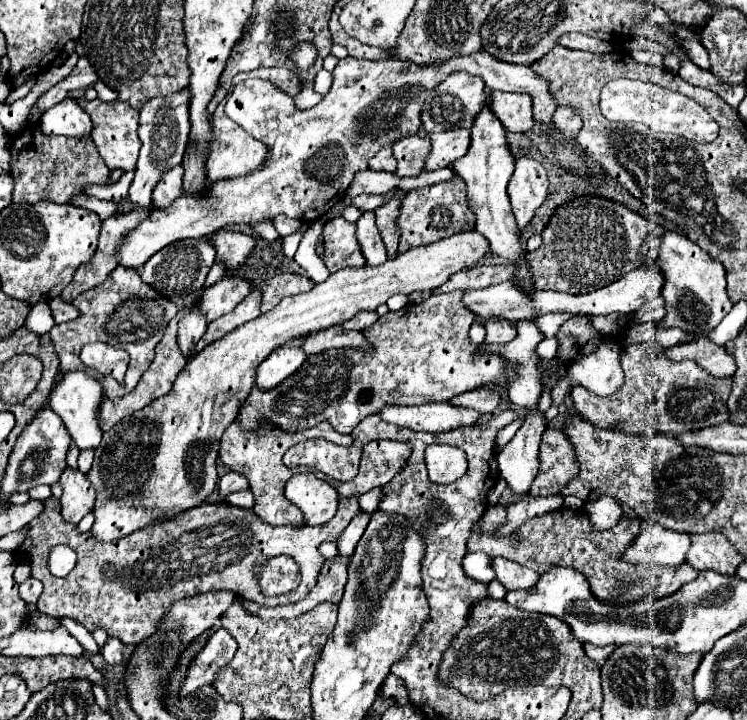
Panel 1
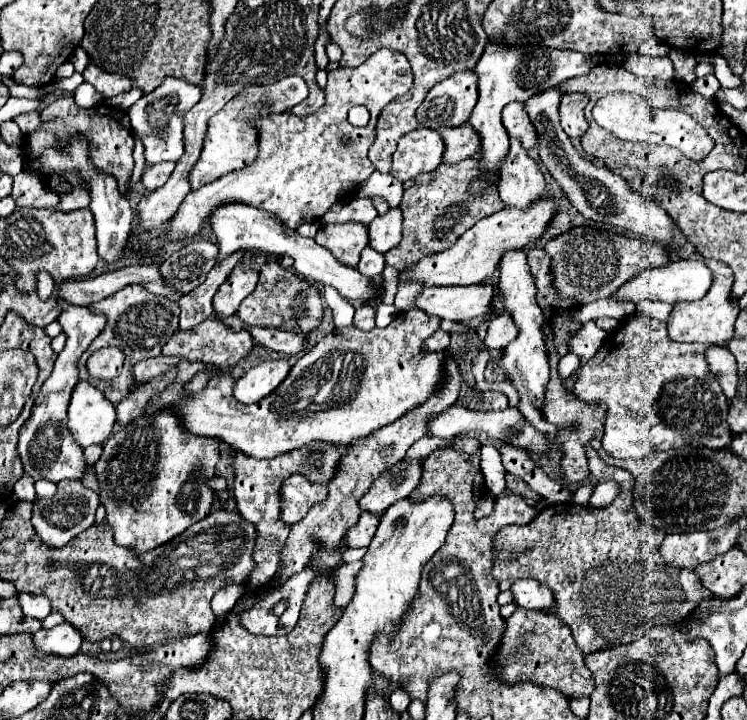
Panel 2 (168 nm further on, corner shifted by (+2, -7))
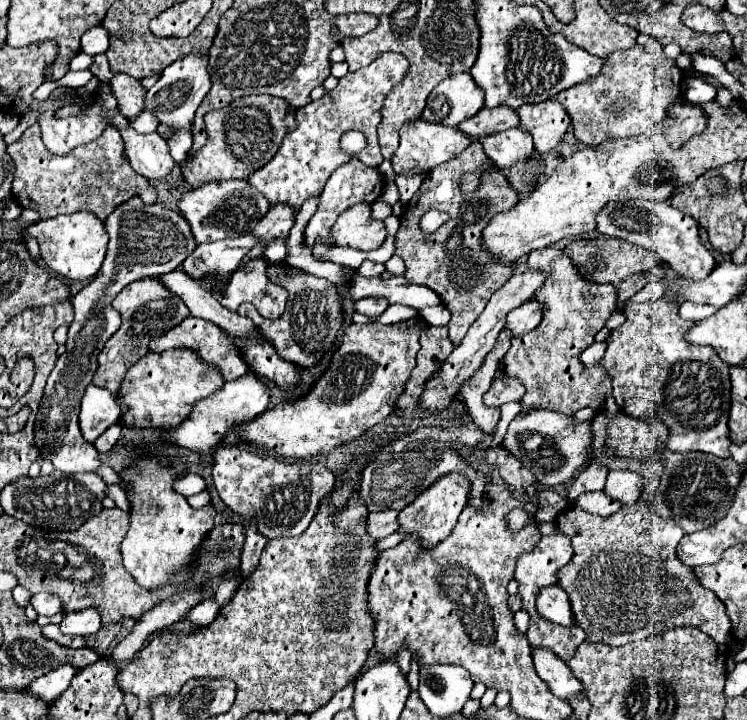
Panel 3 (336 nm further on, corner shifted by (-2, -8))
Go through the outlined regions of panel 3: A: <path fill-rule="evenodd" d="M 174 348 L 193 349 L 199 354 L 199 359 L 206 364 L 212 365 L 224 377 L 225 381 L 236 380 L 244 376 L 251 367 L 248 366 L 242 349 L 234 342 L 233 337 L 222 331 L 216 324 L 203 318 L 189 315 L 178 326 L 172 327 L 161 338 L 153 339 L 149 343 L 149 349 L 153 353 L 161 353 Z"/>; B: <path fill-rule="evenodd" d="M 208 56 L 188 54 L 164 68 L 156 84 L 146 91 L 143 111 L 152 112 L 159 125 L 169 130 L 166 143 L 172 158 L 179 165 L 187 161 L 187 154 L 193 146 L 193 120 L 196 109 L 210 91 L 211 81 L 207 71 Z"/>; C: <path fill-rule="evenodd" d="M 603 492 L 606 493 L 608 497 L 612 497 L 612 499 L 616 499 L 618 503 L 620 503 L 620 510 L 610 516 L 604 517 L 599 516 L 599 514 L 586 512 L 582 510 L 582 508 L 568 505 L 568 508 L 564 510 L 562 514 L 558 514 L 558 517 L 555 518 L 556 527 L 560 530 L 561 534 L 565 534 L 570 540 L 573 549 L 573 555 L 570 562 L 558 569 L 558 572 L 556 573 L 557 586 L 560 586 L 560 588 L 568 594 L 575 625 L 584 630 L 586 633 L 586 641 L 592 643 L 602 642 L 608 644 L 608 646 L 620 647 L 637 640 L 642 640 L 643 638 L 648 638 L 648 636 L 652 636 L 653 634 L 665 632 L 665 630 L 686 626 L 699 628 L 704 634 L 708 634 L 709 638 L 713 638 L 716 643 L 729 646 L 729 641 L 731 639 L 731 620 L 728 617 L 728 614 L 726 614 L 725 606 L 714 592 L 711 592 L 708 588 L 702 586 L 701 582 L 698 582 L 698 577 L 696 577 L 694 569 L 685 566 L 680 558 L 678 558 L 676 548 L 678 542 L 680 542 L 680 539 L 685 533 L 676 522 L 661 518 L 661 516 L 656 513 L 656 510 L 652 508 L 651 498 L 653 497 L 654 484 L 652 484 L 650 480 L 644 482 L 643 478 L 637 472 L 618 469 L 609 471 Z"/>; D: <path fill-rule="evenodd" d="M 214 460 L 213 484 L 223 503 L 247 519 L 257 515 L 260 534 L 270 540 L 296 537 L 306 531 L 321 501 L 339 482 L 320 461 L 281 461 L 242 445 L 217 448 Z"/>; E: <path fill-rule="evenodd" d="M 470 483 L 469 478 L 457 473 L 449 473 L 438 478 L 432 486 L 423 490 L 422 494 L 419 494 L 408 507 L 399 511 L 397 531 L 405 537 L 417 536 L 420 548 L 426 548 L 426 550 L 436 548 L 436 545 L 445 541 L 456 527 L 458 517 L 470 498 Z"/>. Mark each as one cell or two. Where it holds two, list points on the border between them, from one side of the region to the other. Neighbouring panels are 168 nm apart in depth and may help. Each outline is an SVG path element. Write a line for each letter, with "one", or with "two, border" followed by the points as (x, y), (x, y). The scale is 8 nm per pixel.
A: one
B: one
C: two, border (644, 482), (635, 501), (630, 505), (621, 507)
D: one
E: one

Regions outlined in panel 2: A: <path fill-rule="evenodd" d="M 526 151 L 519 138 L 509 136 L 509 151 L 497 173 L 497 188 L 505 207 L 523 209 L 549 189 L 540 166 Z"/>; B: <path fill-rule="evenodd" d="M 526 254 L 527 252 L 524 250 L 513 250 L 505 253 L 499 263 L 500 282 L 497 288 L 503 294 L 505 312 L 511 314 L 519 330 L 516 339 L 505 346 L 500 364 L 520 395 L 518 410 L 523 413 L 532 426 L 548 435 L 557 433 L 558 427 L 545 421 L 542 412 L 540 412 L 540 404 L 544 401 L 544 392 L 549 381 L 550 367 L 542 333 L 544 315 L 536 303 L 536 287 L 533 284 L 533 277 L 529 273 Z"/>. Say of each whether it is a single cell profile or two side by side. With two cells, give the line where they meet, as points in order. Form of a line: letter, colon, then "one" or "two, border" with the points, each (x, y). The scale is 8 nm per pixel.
A: one
B: one

